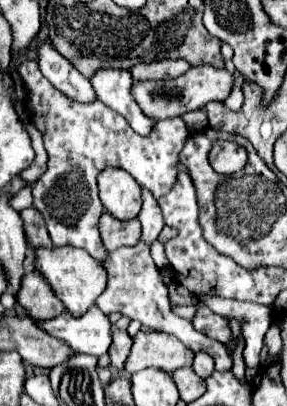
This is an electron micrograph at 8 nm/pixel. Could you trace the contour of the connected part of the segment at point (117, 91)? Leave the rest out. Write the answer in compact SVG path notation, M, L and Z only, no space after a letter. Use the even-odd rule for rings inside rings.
M101 69L99 73L95 73L95 77L91 77L91 85L97 93L97 97L111 107L113 111L121 113L127 123L133 127L135 133L139 135L149 135L153 131L153 127L157 125L155 119L147 117L137 101L131 95L131 87L133 87L133 77L129 71L123 69Z

